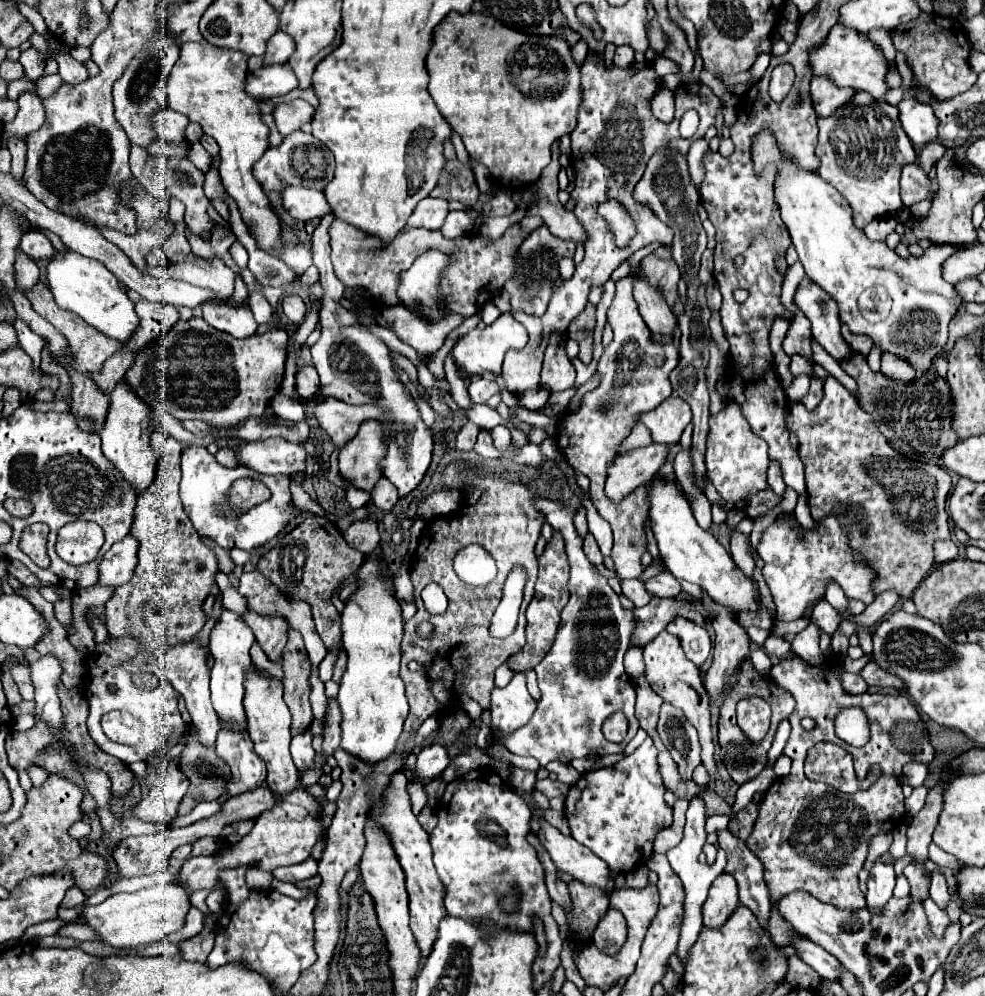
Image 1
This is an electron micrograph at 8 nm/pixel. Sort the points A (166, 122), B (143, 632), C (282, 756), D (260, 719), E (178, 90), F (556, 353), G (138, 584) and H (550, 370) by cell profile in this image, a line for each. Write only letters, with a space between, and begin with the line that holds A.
A
B G
C D
E
F H

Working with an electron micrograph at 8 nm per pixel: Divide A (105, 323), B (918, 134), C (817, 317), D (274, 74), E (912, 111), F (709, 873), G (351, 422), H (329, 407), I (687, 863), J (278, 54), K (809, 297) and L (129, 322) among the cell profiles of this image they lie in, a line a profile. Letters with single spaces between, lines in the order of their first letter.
A L
B E
C K
D
F I
G H
J

